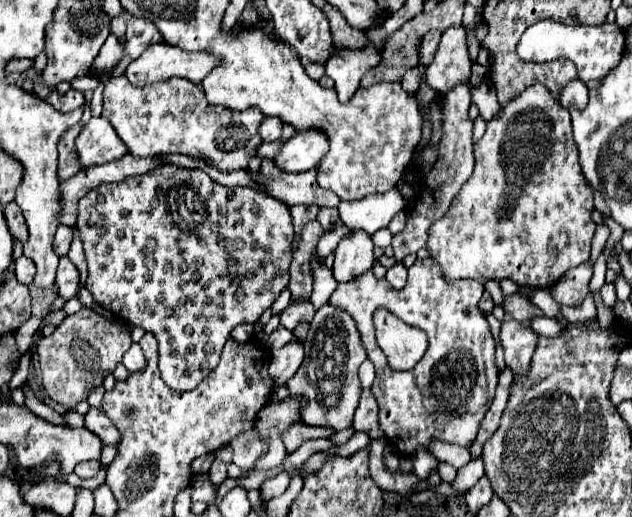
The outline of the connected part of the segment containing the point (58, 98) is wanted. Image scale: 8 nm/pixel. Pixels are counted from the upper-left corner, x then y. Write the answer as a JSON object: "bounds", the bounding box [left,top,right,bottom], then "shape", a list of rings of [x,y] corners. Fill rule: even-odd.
{"bounds":[46,89,84,113],"shape":[[[70,89],[68,93],[58,93],[58,91],[52,91],[48,97],[46,97],[46,101],[54,107],[54,109],[58,109],[60,113],[70,113],[70,111],[74,111],[74,109],[78,109],[78,107],[82,107],[84,105],[84,95],[82,95],[82,91],[74,91],[74,89]]]}

